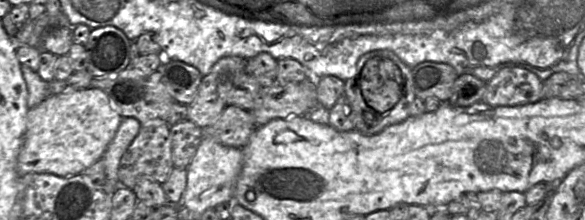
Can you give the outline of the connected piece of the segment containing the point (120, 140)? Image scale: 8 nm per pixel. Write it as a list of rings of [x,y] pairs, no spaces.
[[[133,117],[122,118],[119,128],[101,158],[105,163],[107,177],[107,184],[103,189],[108,190],[109,193],[120,186],[118,184],[118,169],[121,157],[138,135],[140,128],[141,123],[137,119]]]

